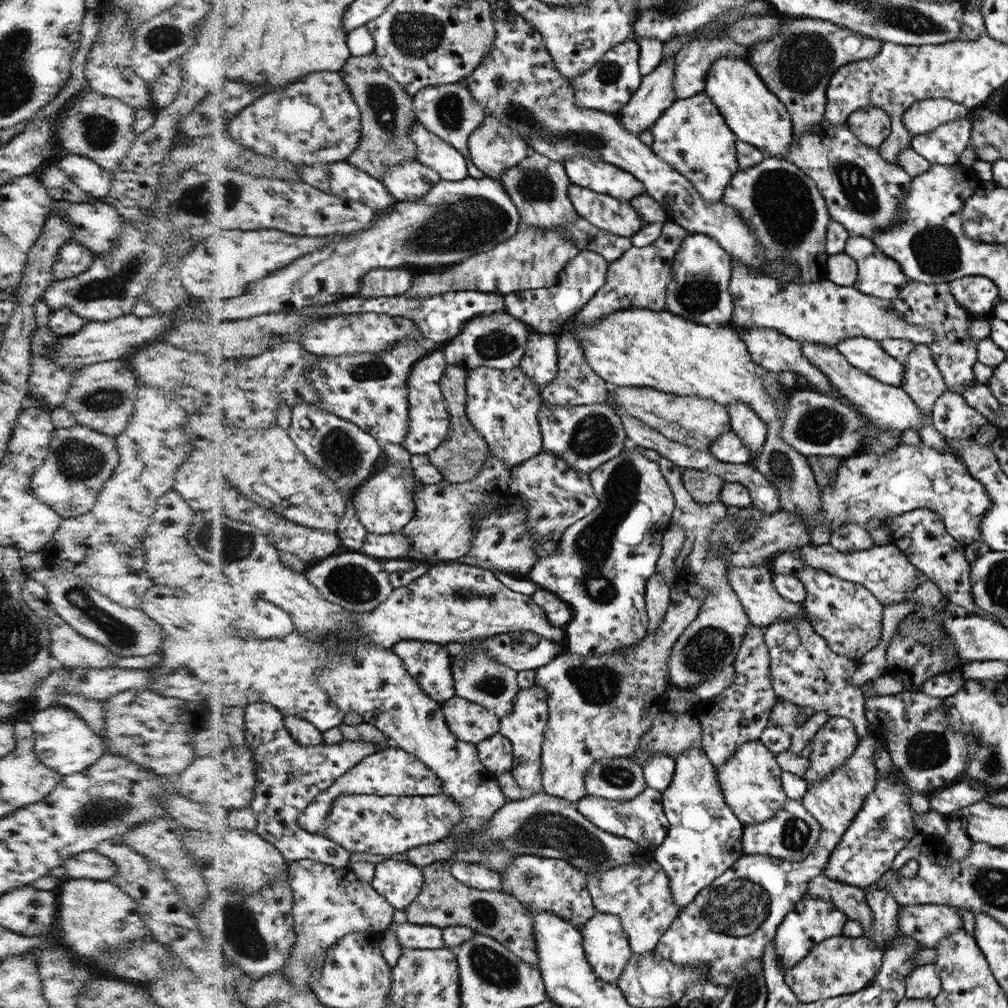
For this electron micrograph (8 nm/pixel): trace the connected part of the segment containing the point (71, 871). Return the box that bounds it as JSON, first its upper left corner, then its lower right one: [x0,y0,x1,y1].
[62,850,116,880]

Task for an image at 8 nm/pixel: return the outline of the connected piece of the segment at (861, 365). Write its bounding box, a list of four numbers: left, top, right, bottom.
[835,337,906,387]

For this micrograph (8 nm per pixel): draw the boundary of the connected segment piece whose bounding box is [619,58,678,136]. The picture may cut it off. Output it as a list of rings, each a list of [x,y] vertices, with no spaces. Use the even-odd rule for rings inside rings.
[[[666,58],[654,70],[643,76],[633,100],[620,111],[619,120],[634,136],[642,134],[659,120],[663,112],[675,104],[676,60]]]

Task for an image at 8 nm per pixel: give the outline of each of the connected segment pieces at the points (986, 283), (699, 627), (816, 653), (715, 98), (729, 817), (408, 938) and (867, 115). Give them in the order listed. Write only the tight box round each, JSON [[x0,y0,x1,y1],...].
[[949,276,999,317],[627,443,752,690],[764,617,871,739],[704,57,792,158],[654,748,745,911],[390,921,448,950],[847,106,891,147]]

